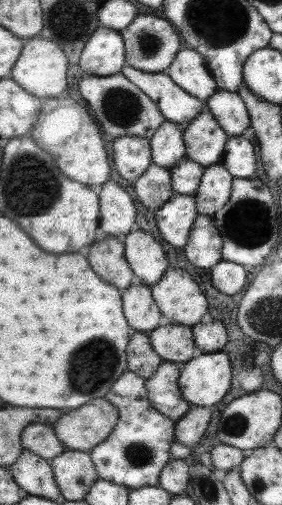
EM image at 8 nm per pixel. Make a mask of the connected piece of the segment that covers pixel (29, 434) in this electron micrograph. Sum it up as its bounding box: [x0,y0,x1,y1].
[21,423,66,460]

